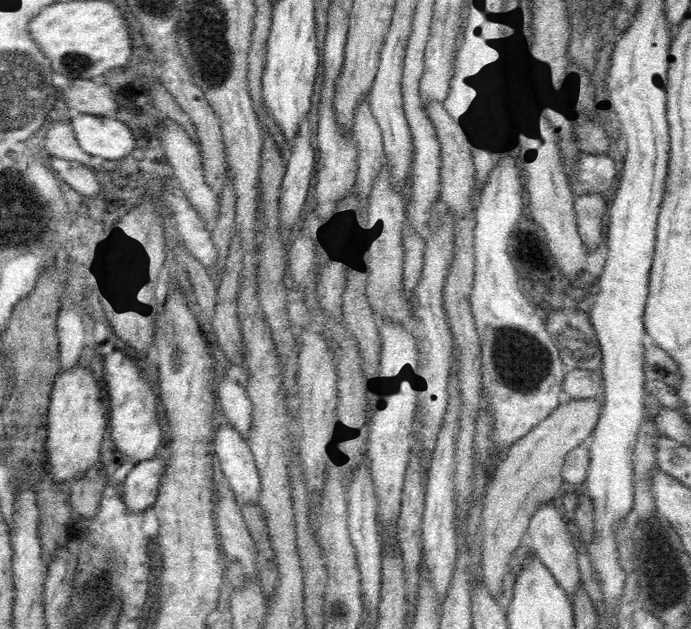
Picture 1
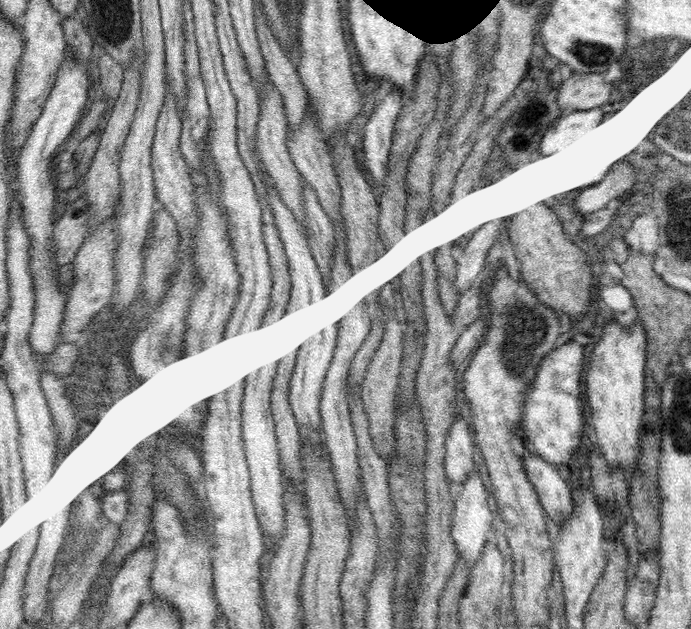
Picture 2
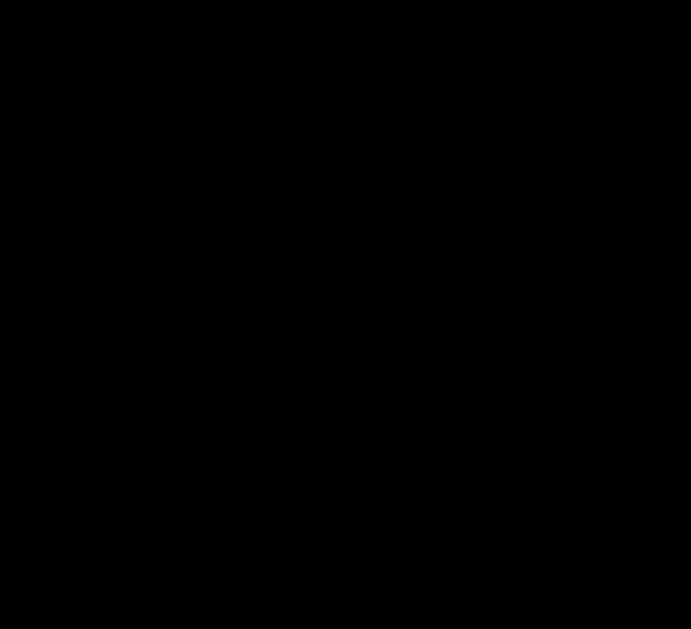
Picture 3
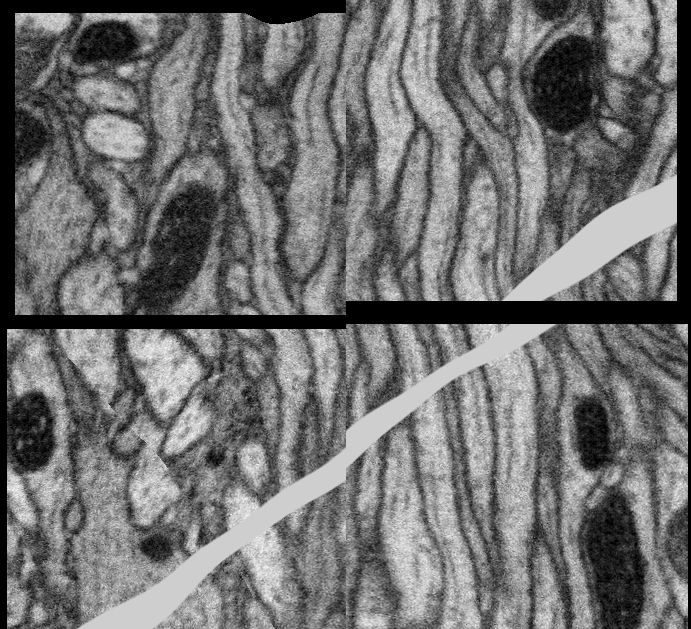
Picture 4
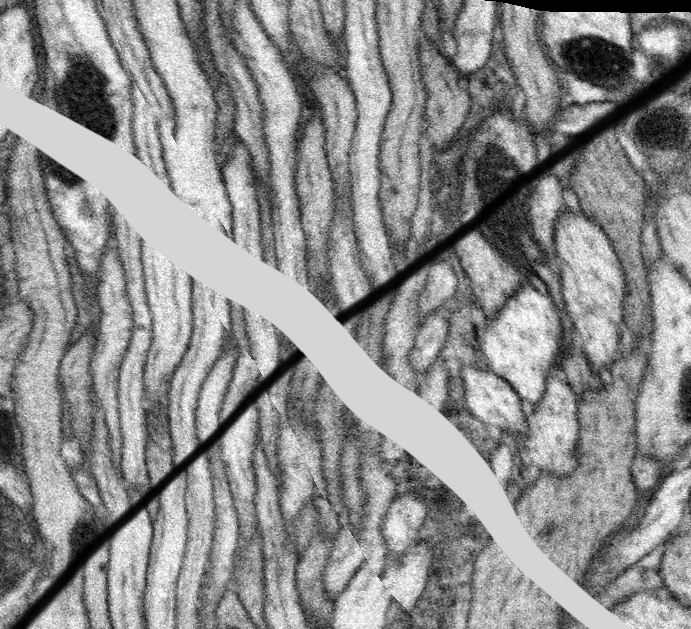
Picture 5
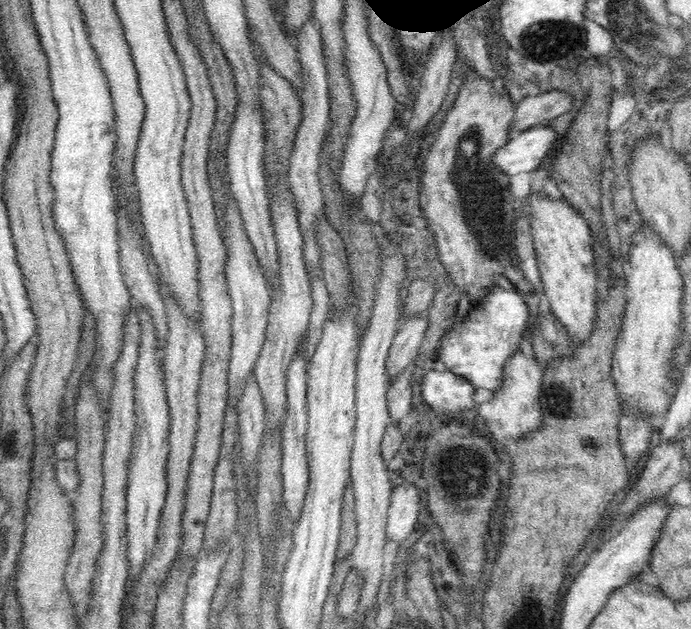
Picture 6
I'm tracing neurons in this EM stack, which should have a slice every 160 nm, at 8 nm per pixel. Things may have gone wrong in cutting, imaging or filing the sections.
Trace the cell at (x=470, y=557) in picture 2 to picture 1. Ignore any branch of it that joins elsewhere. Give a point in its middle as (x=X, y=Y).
(x=232, y=451)

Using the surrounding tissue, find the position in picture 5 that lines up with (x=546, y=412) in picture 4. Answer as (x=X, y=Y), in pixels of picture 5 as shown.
(x=130, y=409)

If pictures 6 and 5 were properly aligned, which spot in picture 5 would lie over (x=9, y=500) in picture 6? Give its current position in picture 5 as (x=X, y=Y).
(x=20, y=506)

